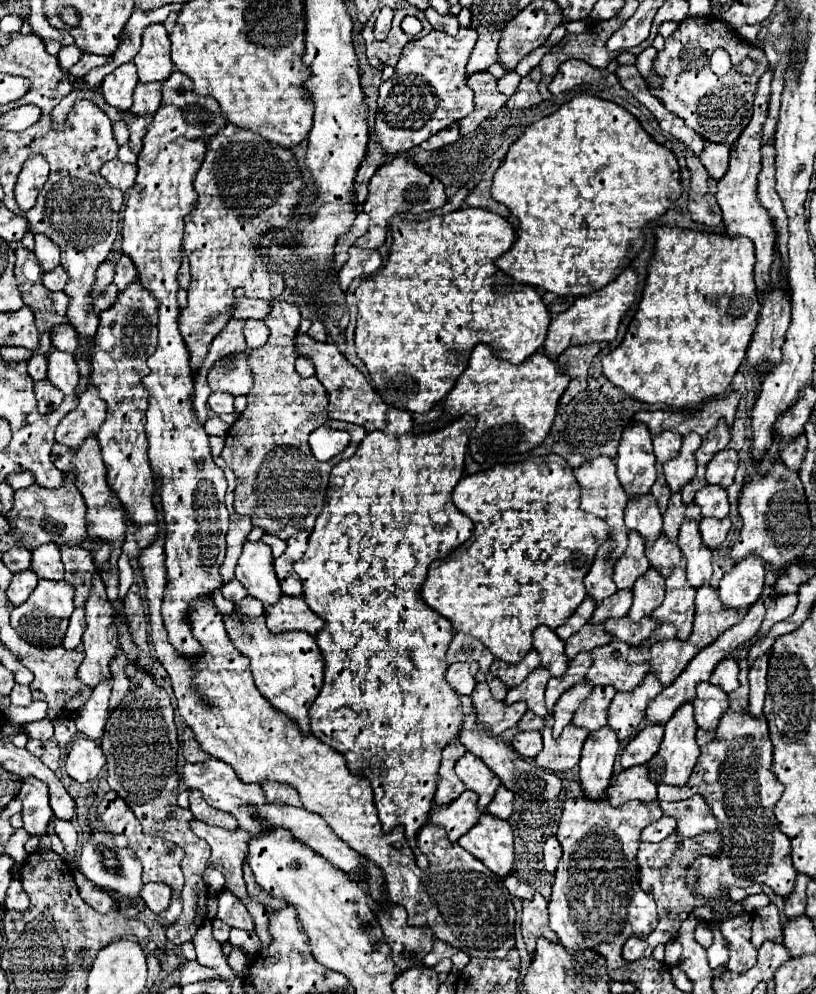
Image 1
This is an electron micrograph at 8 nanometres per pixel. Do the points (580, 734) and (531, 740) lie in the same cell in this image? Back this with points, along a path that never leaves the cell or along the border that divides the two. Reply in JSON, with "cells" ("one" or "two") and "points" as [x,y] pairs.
{"cells":"two","points":[[534,760],[534,758],[540,753],[540,750],[542,749],[541,732]]}

